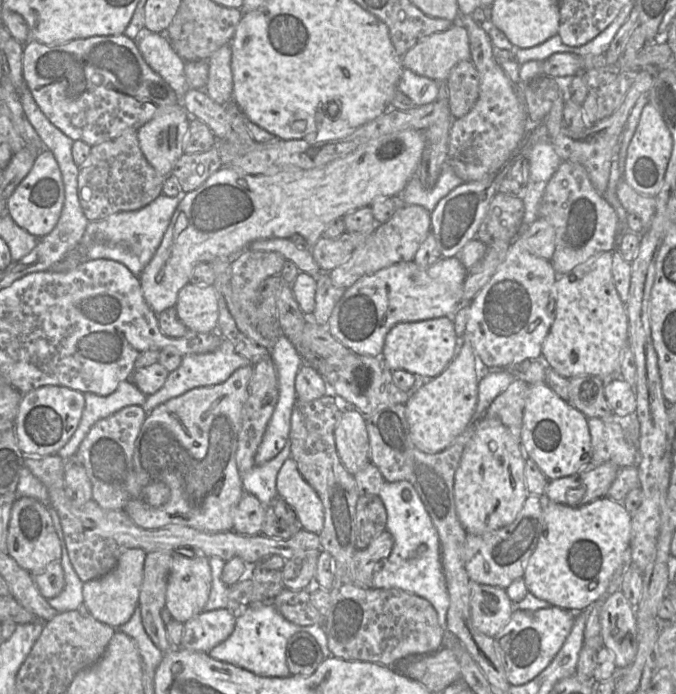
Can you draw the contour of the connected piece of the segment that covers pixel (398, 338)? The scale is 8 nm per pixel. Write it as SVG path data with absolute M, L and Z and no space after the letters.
M449 317L402 322L387 333L381 357L392 371L406 370L416 376L434 378L453 361L456 342L454 323Z

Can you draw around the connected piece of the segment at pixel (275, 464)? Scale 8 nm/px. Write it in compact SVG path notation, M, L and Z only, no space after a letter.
M288 438L283 449L272 459L261 465L254 465L241 475L245 492L255 495L258 500L268 506L276 497L276 477L284 461L291 457L291 442Z

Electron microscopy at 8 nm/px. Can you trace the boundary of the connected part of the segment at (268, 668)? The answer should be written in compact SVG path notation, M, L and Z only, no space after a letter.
M272 602L248 605L241 609L237 613L235 627L230 636L207 653L214 659L249 670L256 675L288 677L290 672L286 664L286 645L289 638L300 631L308 632L317 640L324 658L330 655L323 625L301 626L294 624L283 617Z

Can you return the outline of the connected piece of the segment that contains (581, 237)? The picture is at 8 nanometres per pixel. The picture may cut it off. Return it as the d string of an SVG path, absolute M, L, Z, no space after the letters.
M561 162L545 188L538 216L554 228L555 251L550 261L558 275L570 272L601 252L617 250L618 216L605 197L596 191L586 169L578 163Z

